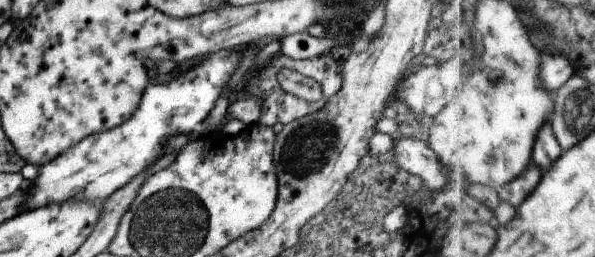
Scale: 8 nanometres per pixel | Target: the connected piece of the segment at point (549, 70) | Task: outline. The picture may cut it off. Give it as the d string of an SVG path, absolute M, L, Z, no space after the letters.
M543 51L543 67L541 67L541 81L547 87L547 91L557 98L558 93L573 76L577 68L565 57L565 55L553 55Z

